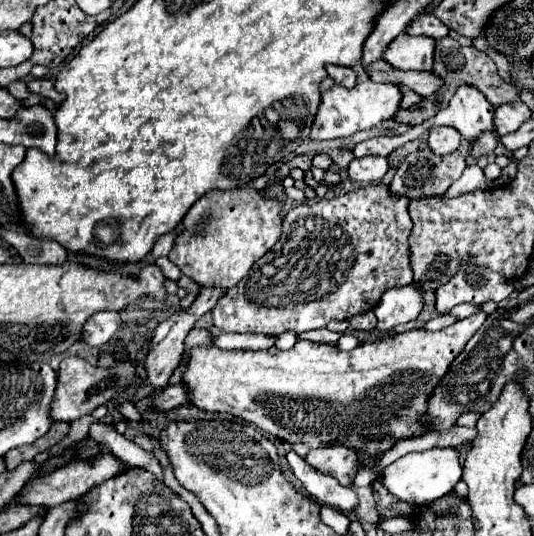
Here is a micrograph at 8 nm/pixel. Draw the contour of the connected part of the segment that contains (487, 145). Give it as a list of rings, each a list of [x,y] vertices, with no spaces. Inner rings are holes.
[[[484,133],[476,143],[472,143],[472,149],[470,149],[470,155],[472,157],[482,157],[482,155],[490,155],[496,147],[496,141],[498,141],[498,135],[496,133]]]

